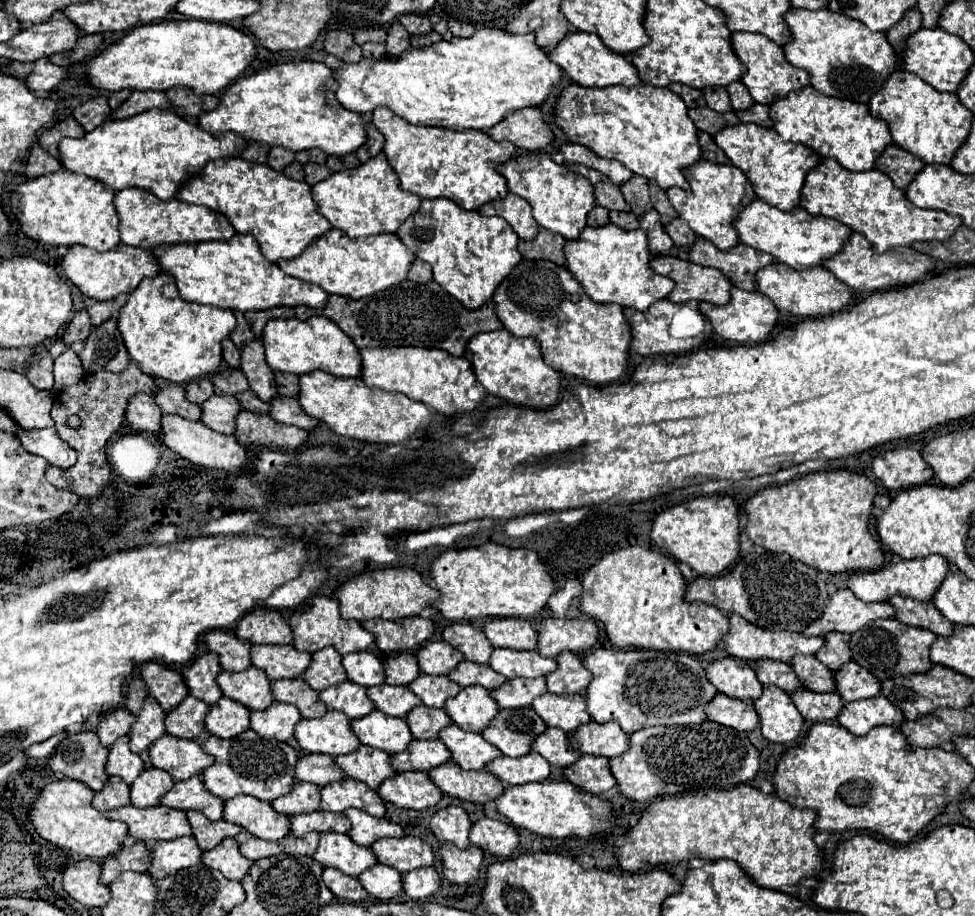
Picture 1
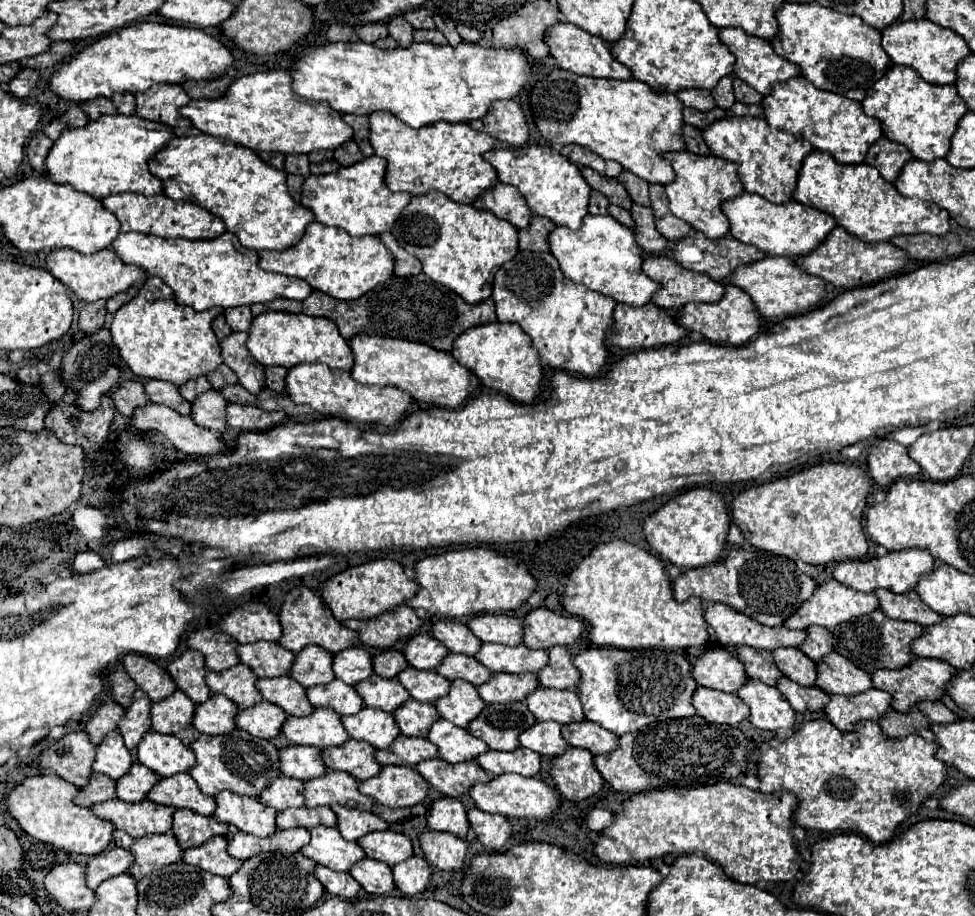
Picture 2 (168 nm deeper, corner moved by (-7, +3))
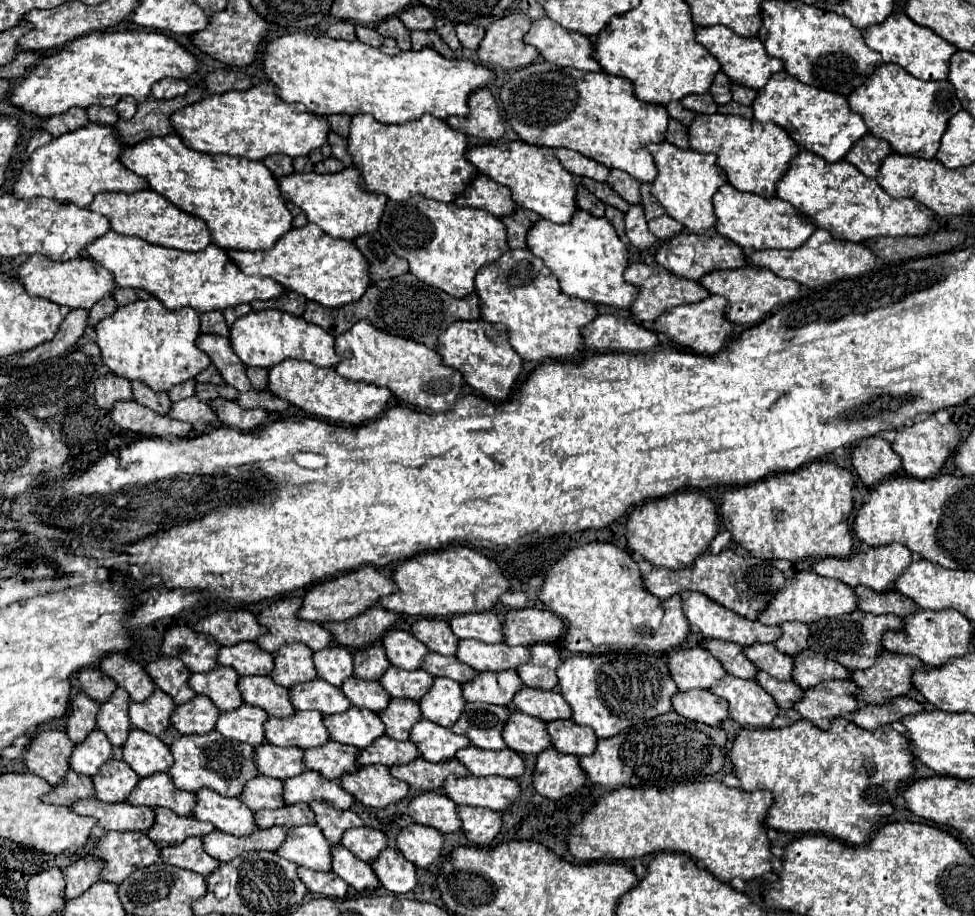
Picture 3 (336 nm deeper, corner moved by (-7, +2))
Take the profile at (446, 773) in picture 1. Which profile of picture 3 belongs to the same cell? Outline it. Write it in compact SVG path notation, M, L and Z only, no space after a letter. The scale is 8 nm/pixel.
M416 757L414 761L406 765L390 767L392 777L408 783L412 789L418 791L442 791L442 783L448 775L466 777L468 769L464 769L456 759L440 761L440 763L428 763L422 757Z

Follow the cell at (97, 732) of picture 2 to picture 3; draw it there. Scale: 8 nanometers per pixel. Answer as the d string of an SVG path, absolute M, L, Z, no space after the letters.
M78 693L70 703L68 703L68 721L66 721L66 735L70 737L72 743L84 741L88 731L96 729L96 709L100 703L92 701L88 695Z

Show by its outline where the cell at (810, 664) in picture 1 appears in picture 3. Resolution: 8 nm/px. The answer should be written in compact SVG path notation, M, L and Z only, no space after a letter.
M756 643L744 647L744 655L762 671L770 673L776 679L792 679L792 657L780 653L770 643Z

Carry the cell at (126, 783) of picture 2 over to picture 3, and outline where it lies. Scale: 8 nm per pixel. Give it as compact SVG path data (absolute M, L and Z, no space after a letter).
M110 759L100 767L100 771L92 777L94 783L94 797L106 803L120 803L126 801L128 793L136 787L138 775L118 759Z

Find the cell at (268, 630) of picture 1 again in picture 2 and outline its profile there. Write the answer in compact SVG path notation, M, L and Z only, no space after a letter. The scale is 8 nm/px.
M248 602L234 608L220 620L220 628L240 644L258 640L278 642L282 638L282 624L278 620L278 614L260 602Z

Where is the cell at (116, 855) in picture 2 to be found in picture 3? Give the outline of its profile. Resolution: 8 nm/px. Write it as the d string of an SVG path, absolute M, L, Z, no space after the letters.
M86 855L86 857L74 861L72 865L68 865L62 873L64 873L64 881L66 881L64 897L72 899L72 897L78 897L80 893L84 893L90 885L100 881L100 861L96 861L92 855Z

